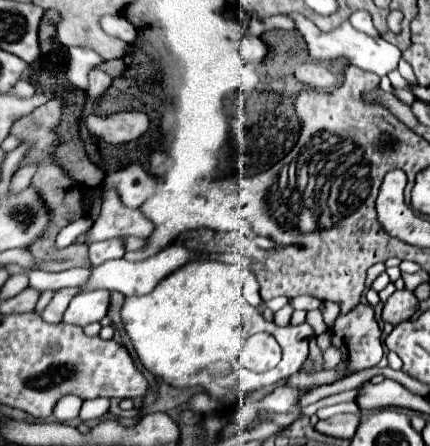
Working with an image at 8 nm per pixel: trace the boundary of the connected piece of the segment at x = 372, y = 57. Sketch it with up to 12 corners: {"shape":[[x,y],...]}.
{"shape":[[348,20],[320,32],[298,24],[314,60],[348,58],[387,76],[402,55],[396,46],[352,28]]}

